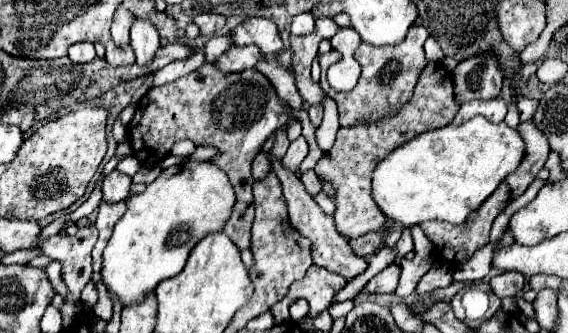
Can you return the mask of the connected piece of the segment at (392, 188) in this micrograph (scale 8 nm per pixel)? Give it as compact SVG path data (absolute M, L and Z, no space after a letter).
M472 118L464 126L444 126L438 130L424 132L416 136L412 142L396 148L388 158L384 158L372 176L372 196L380 210L394 222L404 226L422 224L426 220L442 220L454 226L460 226L468 220L468 216L482 206L482 202L492 196L492 192L512 174L520 162L524 160L526 148L518 130L508 128L504 122L492 124L486 118Z

